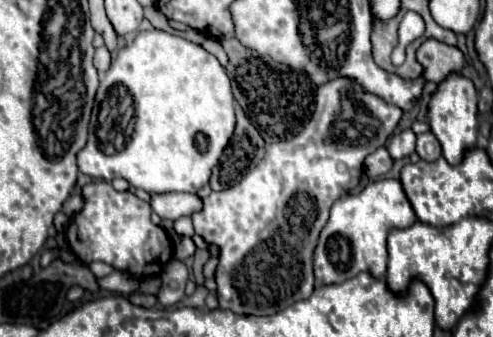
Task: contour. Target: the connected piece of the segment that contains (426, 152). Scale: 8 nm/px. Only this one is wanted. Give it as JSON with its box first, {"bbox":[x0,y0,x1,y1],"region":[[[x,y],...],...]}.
{"bbox":[415,131,441,161],"region":[[[431,131],[417,135],[417,149],[415,151],[423,161],[437,161],[441,157],[441,145]]]}

